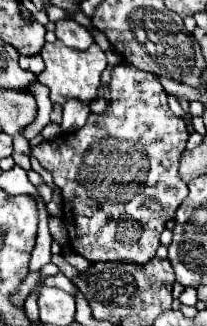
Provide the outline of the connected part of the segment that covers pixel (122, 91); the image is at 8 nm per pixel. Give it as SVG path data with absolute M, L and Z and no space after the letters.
M115 65L111 73L111 101L105 113L89 113L87 123L73 131L61 133L53 141L33 147L33 155L47 169L63 195L63 223L75 253L87 261L149 263L159 247L159 235L165 223L175 217L177 207L189 195L189 187L179 179L179 155L185 151L189 133L183 117L177 117L167 105L167 93L159 79L137 67Z

